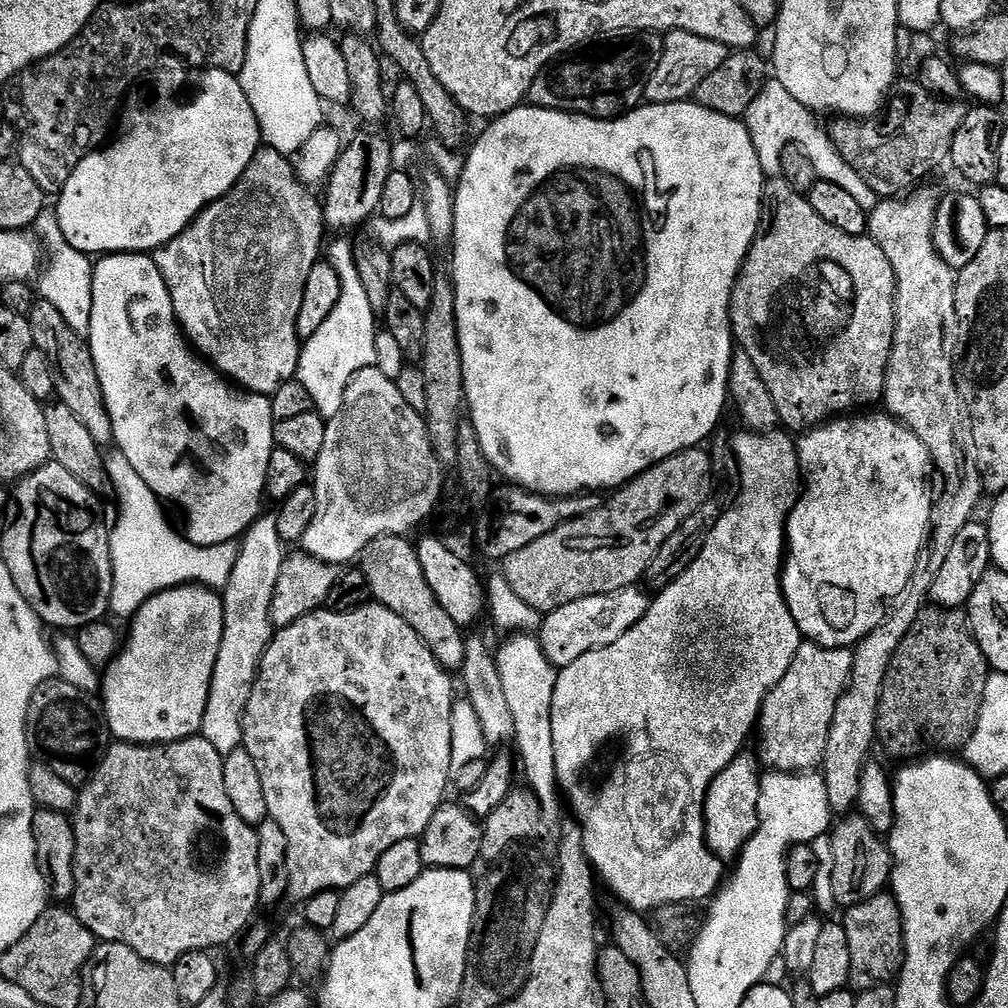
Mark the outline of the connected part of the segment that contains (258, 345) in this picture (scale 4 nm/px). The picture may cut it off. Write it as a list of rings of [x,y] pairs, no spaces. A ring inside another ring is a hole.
[[[261,147],[260,151],[254,154],[250,166],[246,166],[242,178],[238,178],[238,182],[226,195],[214,201],[209,208],[204,208],[188,228],[182,230],[182,234],[175,236],[170,243],[163,244],[154,253],[158,270],[170,290],[170,298],[174,302],[176,321],[180,323],[185,337],[194,345],[195,351],[201,357],[207,358],[212,367],[227,379],[247,391],[258,392],[262,396],[271,397],[273,392],[277,392],[283,384],[287,384],[289,380],[293,379],[300,361],[302,339],[298,332],[298,316],[302,311],[303,295],[310,279],[310,272],[322,260],[322,249],[325,247],[324,232],[326,233],[324,205],[312,192],[315,191],[300,179],[297,169],[289,157],[283,156],[273,148]]]

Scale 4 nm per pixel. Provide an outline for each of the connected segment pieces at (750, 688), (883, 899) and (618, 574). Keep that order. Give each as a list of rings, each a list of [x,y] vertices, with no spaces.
[[[741,430],[732,440],[732,452],[736,455],[736,464],[740,467],[740,493],[736,496],[736,505],[729,507],[718,518],[718,522],[708,532],[706,542],[702,546],[702,554],[694,558],[690,570],[678,577],[673,584],[659,589],[654,599],[648,605],[648,612],[639,622],[618,642],[610,646],[602,646],[594,649],[590,654],[582,654],[578,662],[570,662],[570,666],[559,669],[554,688],[554,702],[552,703],[552,733],[554,734],[554,762],[556,763],[556,778],[560,781],[560,787],[566,793],[566,800],[572,803],[576,811],[575,819],[580,829],[584,831],[584,849],[588,852],[588,858],[592,861],[595,875],[608,883],[608,888],[621,900],[625,909],[641,914],[651,913],[657,908],[667,904],[687,904],[689,902],[707,901],[721,887],[726,876],[726,868],[722,861],[713,852],[680,852],[680,856],[664,856],[664,860],[652,860],[652,856],[644,856],[644,852],[636,852],[636,844],[628,844],[624,836],[620,836],[620,824],[624,824],[624,812],[620,812],[620,796],[608,796],[602,790],[596,792],[584,785],[584,771],[592,764],[592,759],[600,752],[603,744],[611,745],[616,740],[612,732],[624,732],[624,728],[648,728],[652,732],[652,740],[660,744],[660,748],[672,748],[676,756],[680,756],[680,764],[692,772],[692,780],[713,780],[734,762],[734,758],[745,751],[748,735],[753,735],[760,718],[760,708],[764,705],[765,698],[772,693],[774,686],[786,678],[786,670],[794,662],[798,654],[802,637],[798,630],[798,622],[794,622],[794,614],[790,614],[790,606],[784,597],[784,585],[782,583],[782,569],[786,559],[786,533],[788,530],[788,515],[796,505],[796,498],[800,495],[802,477],[800,474],[800,459],[796,453],[797,441],[791,435],[783,431],[754,432]]]
[[[883,890],[843,914],[846,938],[850,938],[849,985],[857,993],[891,985],[904,968],[904,919],[895,896]]]
[[[700,446],[687,448],[658,462],[653,468],[647,468],[641,476],[635,476],[628,484],[613,491],[598,510],[558,526],[558,530],[550,530],[550,534],[530,542],[530,546],[518,550],[518,554],[510,554],[503,561],[502,574],[510,586],[514,586],[518,598],[534,606],[534,610],[547,614],[578,598],[610,594],[639,585],[648,575],[654,554],[662,550],[662,542],[677,532],[684,520],[690,518],[690,514],[694,514],[694,510],[701,508],[713,495],[712,456],[704,450]]]

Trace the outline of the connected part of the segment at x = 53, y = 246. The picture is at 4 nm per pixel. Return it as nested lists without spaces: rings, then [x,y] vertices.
[[[45,210],[36,219],[34,228],[46,249],[47,255],[48,252],[52,255],[52,261],[49,264],[47,261],[46,267],[38,276],[38,281],[40,280],[39,295],[43,299],[49,300],[62,313],[62,318],[66,318],[66,322],[70,322],[70,326],[74,326],[74,330],[78,330],[81,334],[87,333],[90,326],[90,314],[92,313],[93,261],[85,253],[74,250],[68,245],[60,229],[55,211]]]

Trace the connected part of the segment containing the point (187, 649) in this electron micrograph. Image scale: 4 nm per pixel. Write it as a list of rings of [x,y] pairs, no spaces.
[[[180,584],[150,597],[131,617],[132,629],[120,655],[108,665],[102,676],[102,703],[108,729],[125,744],[173,744],[189,740],[203,729],[206,702],[224,629],[224,597],[205,584]]]

